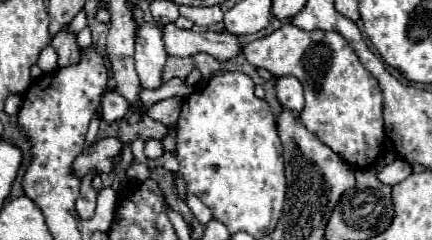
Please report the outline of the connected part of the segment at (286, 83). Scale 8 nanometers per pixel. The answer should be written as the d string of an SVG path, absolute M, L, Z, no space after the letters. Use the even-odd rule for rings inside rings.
M281 76L277 78L277 84L275 84L275 94L277 94L277 100L281 102L283 108L299 114L303 110L303 86L301 82L295 78L295 76Z

